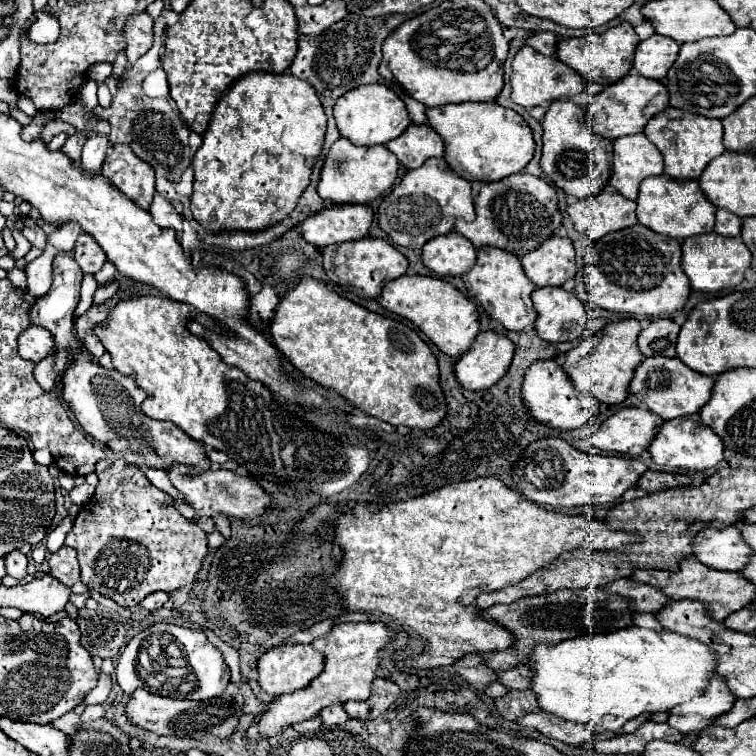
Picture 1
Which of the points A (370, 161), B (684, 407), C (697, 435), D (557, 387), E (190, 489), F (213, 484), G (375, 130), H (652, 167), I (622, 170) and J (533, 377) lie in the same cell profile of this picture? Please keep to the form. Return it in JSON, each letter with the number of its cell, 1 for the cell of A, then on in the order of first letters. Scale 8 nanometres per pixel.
{"A":1,"B":2,"C":3,"D":4,"E":5,"F":5,"G":6,"H":7,"I":7,"J":4}

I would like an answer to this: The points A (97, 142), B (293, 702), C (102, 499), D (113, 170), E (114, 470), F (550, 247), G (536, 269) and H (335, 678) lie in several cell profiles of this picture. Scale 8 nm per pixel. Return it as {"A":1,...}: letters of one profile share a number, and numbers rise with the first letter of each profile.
{"A":1,"B":2,"C":3,"D":4,"E":3,"F":5,"G":5,"H":2}

